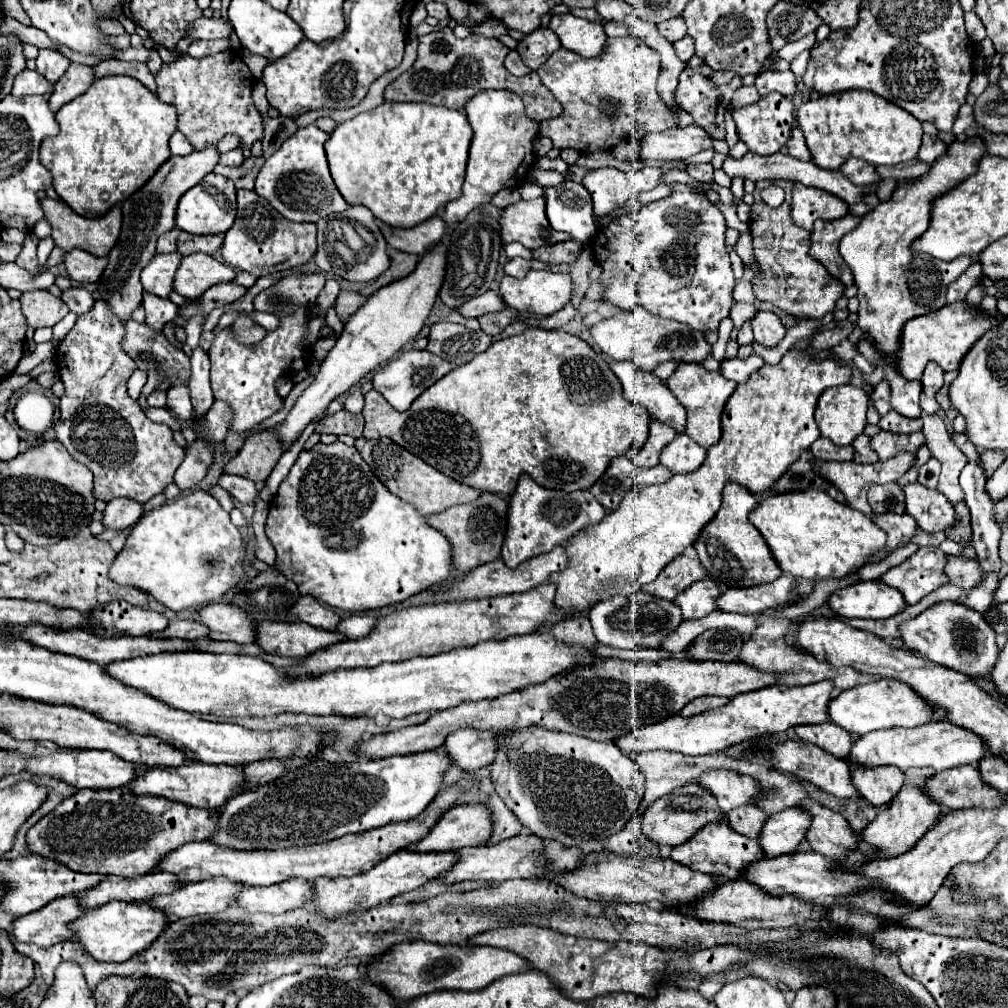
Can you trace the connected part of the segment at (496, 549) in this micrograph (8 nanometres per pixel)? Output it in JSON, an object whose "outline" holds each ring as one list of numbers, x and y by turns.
{"outline":[[483,492,475,502,451,506,439,514,427,516,427,524,439,530,443,536,447,536,451,544,453,566,461,572,469,572,501,556,501,544,505,538,505,524,507,524,507,500,503,500,501,496]]}

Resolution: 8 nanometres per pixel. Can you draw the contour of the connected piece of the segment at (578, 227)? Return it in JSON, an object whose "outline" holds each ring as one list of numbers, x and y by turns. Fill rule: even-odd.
{"outline":[[567,180,559,186,547,186,545,202,547,218,553,230,567,232,581,244,591,242,597,226,593,216,593,202,583,184]]}

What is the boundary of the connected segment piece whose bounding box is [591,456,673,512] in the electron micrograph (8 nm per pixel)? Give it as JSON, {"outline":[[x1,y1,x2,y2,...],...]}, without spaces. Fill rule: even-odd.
{"outline":[[617,456,611,460,607,472,593,484,591,494,597,498,597,502,605,510,617,510,623,496,637,488,647,484,661,484,667,482,673,474,669,468,653,466,653,468,641,468,627,460,627,456]]}

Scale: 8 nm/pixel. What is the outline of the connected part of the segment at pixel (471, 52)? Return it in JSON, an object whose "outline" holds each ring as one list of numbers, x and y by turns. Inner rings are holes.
{"outline":[[449,26,435,30,419,38,419,56,415,64,385,88,383,98,387,102,429,102,453,110,463,110,465,102,477,92,487,88,503,88,519,94,527,108,527,116,533,116,533,120,557,118,561,114,557,98,543,86,535,72,523,78,509,74,509,70,503,66,507,52,509,48,495,38,481,38,471,34,469,38,459,40,453,36]]}

